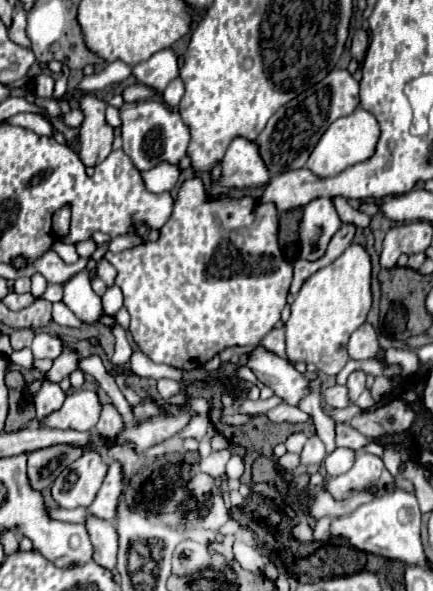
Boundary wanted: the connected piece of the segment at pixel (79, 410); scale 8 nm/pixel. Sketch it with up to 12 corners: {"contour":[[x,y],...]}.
{"contour":[[97,392],[67,394],[41,426],[89,432],[101,416]]}

